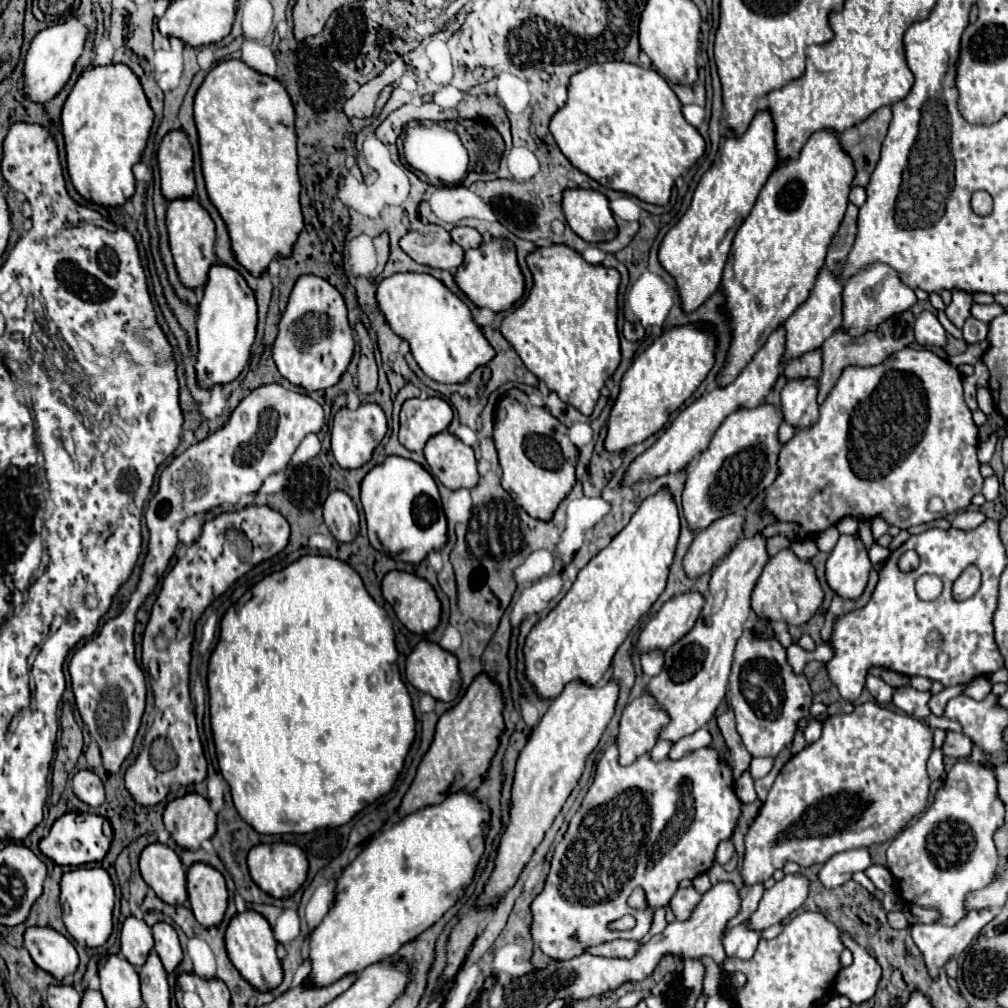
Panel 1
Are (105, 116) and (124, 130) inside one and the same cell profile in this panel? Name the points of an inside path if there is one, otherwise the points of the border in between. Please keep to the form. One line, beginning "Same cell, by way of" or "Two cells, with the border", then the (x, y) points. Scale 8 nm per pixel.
Same cell, by way of (113, 123)

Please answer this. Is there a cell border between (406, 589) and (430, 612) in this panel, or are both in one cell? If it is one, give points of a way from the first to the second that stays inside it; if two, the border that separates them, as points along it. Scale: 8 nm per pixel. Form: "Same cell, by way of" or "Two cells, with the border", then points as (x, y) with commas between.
Same cell, by way of (423, 594)

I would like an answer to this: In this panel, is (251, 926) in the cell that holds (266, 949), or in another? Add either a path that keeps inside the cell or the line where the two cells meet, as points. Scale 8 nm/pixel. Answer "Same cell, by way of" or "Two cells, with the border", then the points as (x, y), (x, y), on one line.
Same cell, by way of (259, 937)

